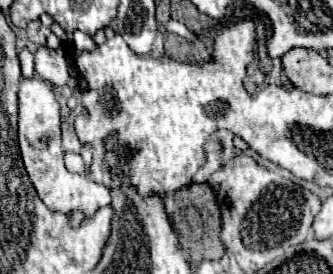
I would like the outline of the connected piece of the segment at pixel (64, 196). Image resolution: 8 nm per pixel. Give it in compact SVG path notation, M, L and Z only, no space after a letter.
M39 78L21 80L18 92L18 143L25 170L43 200L43 204L51 210L61 212L91 212L93 216L99 208L111 204L109 190L103 184L89 182L85 176L73 174L63 164L63 148L61 148L61 130L59 130L59 104L53 94L53 86Z

